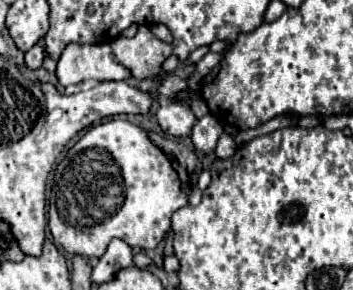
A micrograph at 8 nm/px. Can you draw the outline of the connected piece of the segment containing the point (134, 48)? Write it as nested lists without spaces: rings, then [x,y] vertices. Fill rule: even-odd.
[[[140,25],[132,39],[116,37],[110,47],[116,61],[130,67],[136,79],[160,79],[160,65],[170,55],[170,45],[154,37],[146,25]]]

